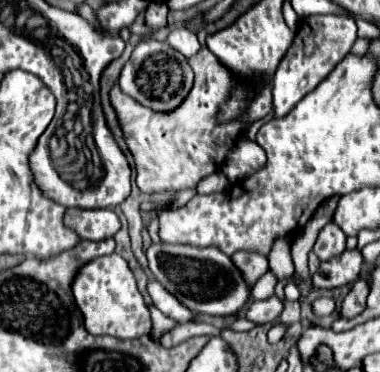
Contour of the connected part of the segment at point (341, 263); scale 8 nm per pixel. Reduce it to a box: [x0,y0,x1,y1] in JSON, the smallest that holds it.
[312,248,364,288]

